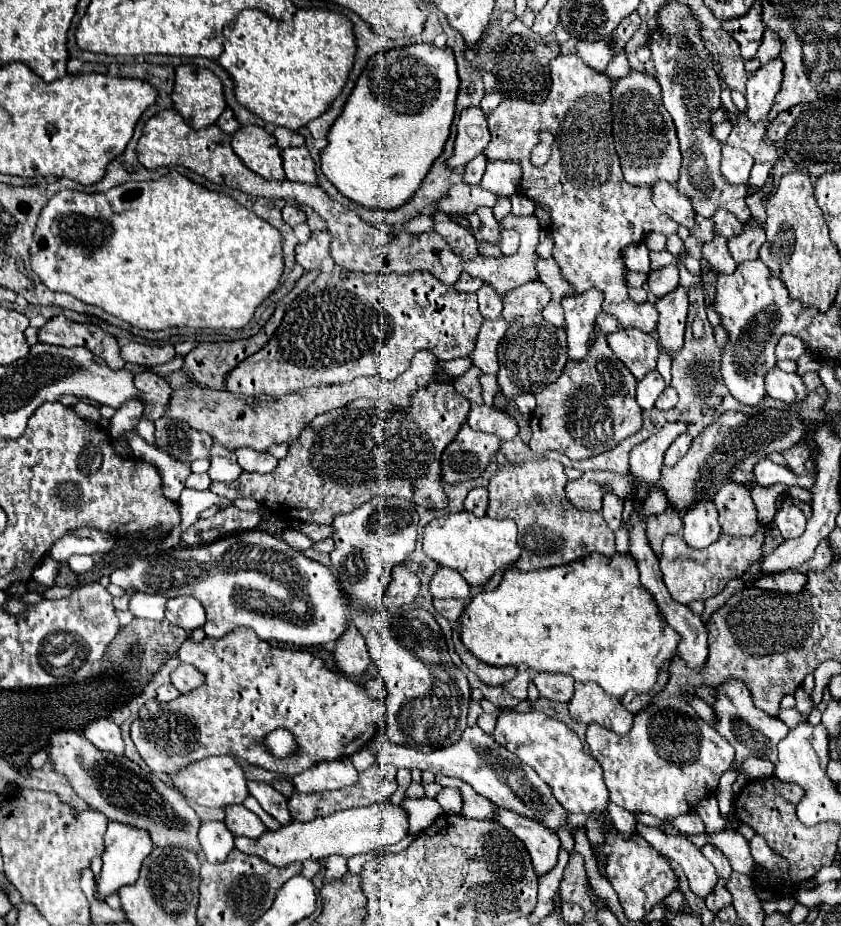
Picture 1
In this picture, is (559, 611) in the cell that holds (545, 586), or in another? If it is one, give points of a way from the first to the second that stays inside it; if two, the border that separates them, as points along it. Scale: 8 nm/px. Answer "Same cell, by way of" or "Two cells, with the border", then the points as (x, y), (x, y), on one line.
Same cell, by way of (553, 602)

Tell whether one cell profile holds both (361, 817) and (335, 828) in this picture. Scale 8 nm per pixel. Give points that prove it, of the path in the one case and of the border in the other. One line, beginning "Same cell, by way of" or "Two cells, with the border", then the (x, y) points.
Same cell, by way of (348, 821)

